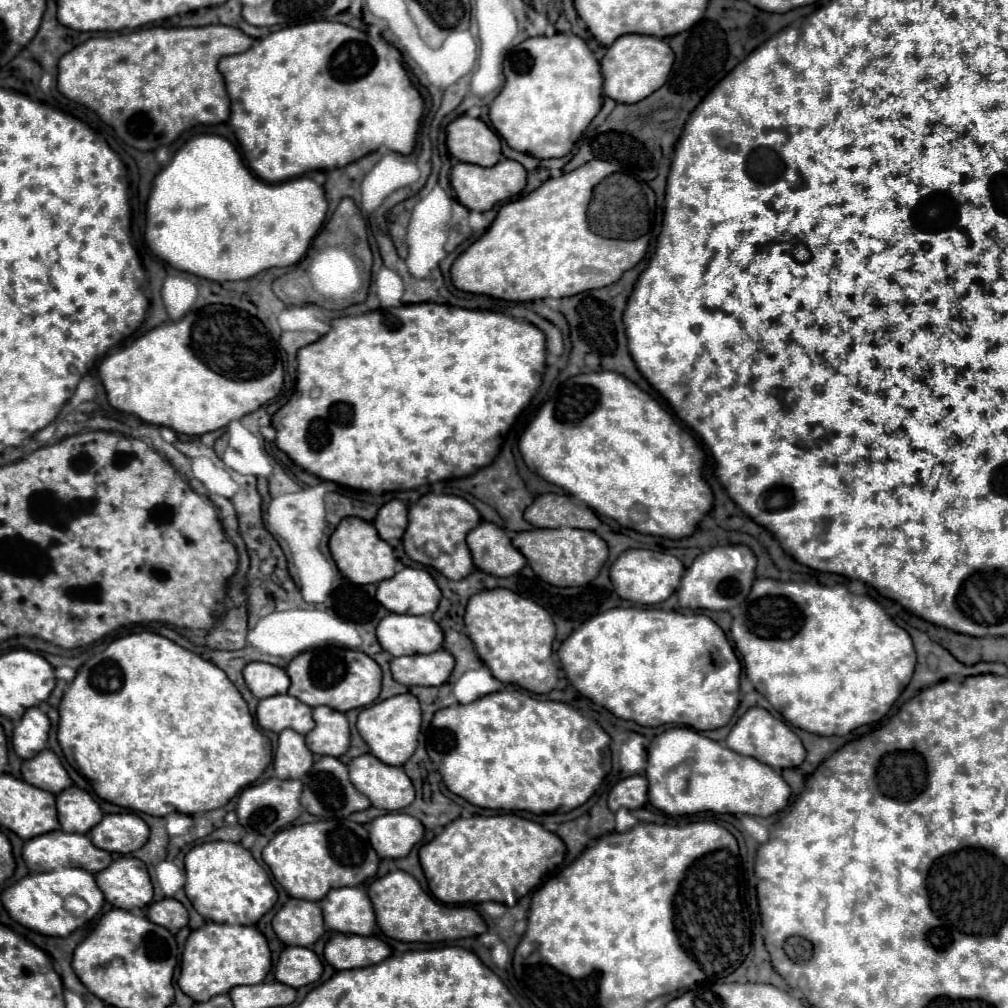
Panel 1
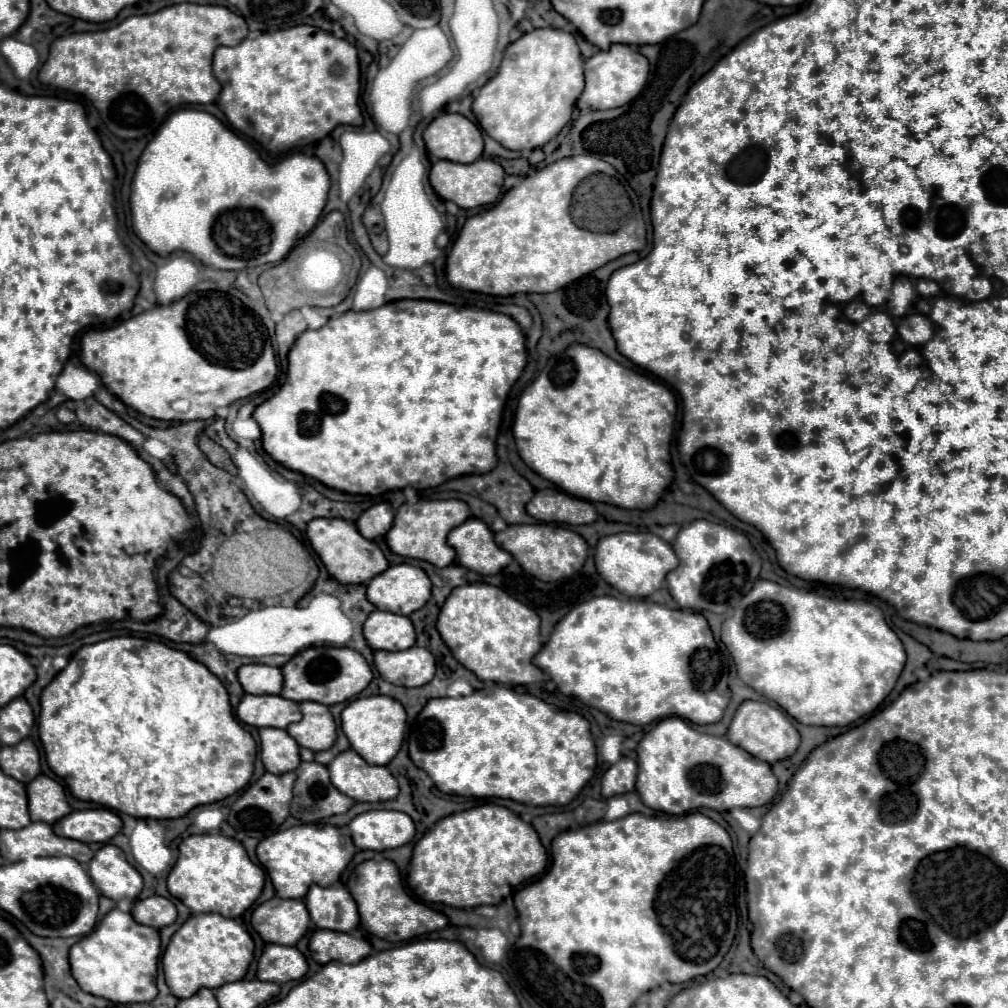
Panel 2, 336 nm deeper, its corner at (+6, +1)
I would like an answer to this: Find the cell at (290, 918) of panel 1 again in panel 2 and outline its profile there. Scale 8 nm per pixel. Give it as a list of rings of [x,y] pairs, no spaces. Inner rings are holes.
[[[273,896],[253,910],[251,926],[265,942],[295,946],[309,928],[309,914],[303,900],[283,900]]]

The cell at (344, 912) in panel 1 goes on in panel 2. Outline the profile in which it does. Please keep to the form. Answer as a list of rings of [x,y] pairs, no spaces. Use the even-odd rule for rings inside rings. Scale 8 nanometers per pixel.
[[[342,883],[332,886],[311,886],[305,896],[305,906],[317,928],[351,932],[359,926],[355,900]]]

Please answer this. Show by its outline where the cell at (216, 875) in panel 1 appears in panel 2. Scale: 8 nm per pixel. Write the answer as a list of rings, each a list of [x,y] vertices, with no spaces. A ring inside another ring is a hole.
[[[195,834],[181,842],[179,858],[167,876],[167,890],[179,898],[193,914],[217,912],[227,918],[237,918],[249,910],[263,890],[265,874],[253,864],[245,848],[221,834]]]

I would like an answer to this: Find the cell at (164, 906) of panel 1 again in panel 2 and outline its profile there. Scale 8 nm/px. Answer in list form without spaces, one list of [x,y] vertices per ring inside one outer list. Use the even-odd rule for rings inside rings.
[[[155,894],[145,900],[135,900],[131,916],[139,924],[145,924],[151,928],[163,928],[163,926],[169,926],[175,922],[177,910],[171,900]]]

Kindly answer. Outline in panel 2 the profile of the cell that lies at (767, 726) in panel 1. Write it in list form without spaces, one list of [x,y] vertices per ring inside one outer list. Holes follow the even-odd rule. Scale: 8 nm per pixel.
[[[745,700],[735,716],[733,716],[733,722],[727,730],[727,740],[743,750],[747,750],[751,756],[759,758],[759,760],[765,760],[769,764],[773,762],[779,762],[779,760],[785,760],[789,756],[795,754],[797,746],[799,746],[799,732],[797,728],[789,722],[789,716],[777,708],[777,706],[771,706],[767,702],[753,702],[753,700]]]

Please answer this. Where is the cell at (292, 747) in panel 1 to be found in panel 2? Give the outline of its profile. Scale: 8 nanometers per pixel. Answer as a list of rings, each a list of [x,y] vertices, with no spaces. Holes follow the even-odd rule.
[[[259,728],[261,760],[271,774],[285,774],[301,764],[299,744],[279,728]]]

